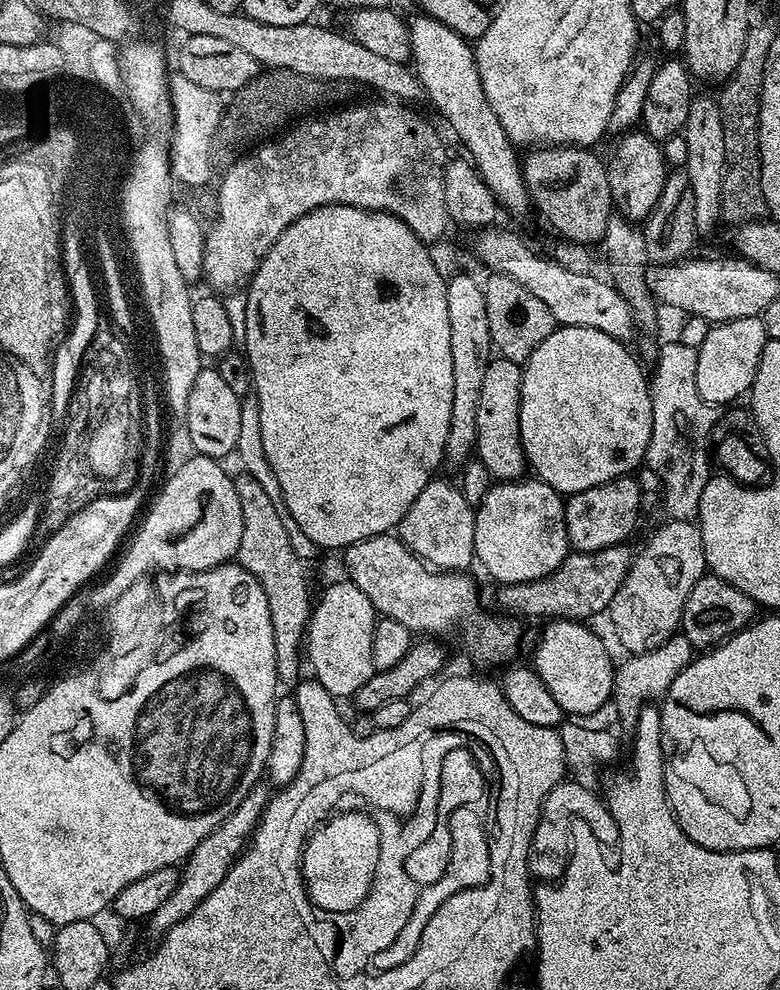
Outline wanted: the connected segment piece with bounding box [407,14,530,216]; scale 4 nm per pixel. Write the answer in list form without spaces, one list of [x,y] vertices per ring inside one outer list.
[[[416,14],[413,20],[407,21],[407,25],[411,59],[416,60],[414,71],[424,87],[425,97],[429,101],[432,99],[441,118],[452,127],[453,134],[468,151],[467,159],[494,194],[497,205],[516,216],[526,215],[530,211],[530,199],[524,185],[521,159],[516,158],[518,148],[506,130],[502,130],[502,122],[498,122],[498,114],[494,114],[494,106],[490,106],[486,90],[482,90],[473,45],[454,34],[450,26],[442,26],[442,22],[423,14]]]

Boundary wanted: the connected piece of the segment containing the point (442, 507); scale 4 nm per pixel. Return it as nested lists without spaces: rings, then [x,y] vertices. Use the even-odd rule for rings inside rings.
[[[433,478],[422,490],[422,494],[418,494],[418,498],[414,498],[410,510],[406,510],[406,514],[399,522],[398,535],[400,541],[415,556],[419,556],[425,564],[437,570],[464,570],[469,567],[468,563],[473,563],[476,554],[474,550],[476,513],[470,506],[470,502],[466,502],[466,498],[462,498],[459,487],[453,481],[451,484],[448,480],[440,479]]]

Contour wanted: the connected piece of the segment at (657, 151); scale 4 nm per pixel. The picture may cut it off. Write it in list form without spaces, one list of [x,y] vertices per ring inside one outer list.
[[[643,130],[625,132],[619,137],[612,157],[606,160],[610,194],[615,211],[626,220],[643,222],[647,220],[662,194],[669,169],[664,163],[660,144],[652,140]]]

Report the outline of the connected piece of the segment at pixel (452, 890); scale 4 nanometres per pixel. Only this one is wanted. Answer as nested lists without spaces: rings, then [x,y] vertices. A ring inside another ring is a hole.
[[[474,806],[456,808],[449,816],[448,826],[451,838],[451,858],[445,873],[438,883],[432,883],[421,887],[417,891],[416,899],[412,903],[408,915],[399,927],[398,937],[391,943],[390,947],[380,950],[371,958],[371,967],[379,973],[386,974],[390,969],[396,969],[403,962],[408,961],[418,948],[422,933],[430,918],[434,916],[435,910],[454,894],[464,889],[477,888],[489,878],[490,854],[488,833],[484,828],[481,816]]]

